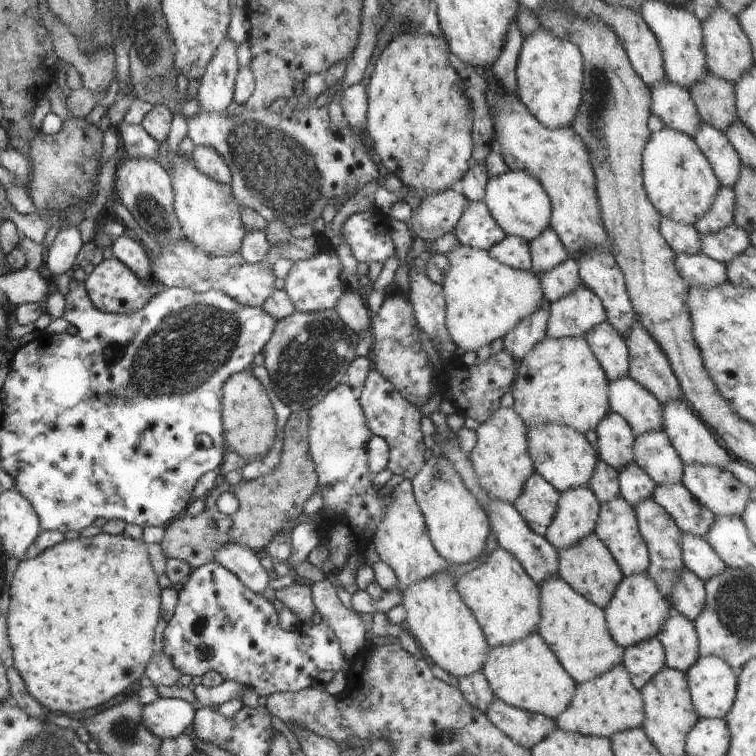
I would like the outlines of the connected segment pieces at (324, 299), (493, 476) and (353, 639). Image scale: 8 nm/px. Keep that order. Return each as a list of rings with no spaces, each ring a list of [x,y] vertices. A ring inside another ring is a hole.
[[[324,232],[318,233],[322,242],[320,244],[320,252],[308,260],[294,261],[292,272],[288,272],[288,276],[284,278],[284,290],[292,300],[294,308],[298,312],[322,312],[323,310],[336,310],[336,302],[342,296],[346,287],[340,280],[342,267],[340,258],[336,254],[334,242],[328,238]]]
[[[499,407],[488,420],[478,426],[476,446],[468,455],[476,472],[478,484],[490,494],[490,498],[514,504],[516,498],[522,494],[526,480],[535,473],[534,464],[528,454],[527,434],[526,425],[512,407]]]
[[[328,578],[311,586],[315,611],[338,638],[344,657],[350,661],[362,648],[366,648],[369,627],[357,612],[346,608]]]

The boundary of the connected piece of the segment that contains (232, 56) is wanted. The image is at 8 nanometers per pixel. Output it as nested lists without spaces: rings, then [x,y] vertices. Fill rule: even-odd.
[[[226,35],[200,80],[197,99],[206,112],[224,112],[234,101],[237,60],[237,46]]]

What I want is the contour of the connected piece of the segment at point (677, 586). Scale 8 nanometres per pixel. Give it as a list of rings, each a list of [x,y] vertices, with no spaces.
[[[682,570],[672,588],[672,609],[694,622],[704,610],[706,602],[704,583],[690,570]]]

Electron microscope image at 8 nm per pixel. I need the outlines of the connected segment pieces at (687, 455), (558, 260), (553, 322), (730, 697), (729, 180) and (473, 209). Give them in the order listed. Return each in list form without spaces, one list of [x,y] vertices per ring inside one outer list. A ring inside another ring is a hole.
[[[674,400],[674,402],[668,402],[668,404],[663,404],[662,406],[663,431],[680,455],[684,465],[718,466],[718,468],[726,471],[728,464],[735,461],[722,445],[720,439],[687,403],[681,400]]]
[[[552,227],[546,228],[536,240],[530,243],[532,268],[534,274],[542,274],[542,272],[550,272],[556,266],[560,266],[562,262],[566,262],[568,253],[564,248],[560,238]]]
[[[583,285],[550,305],[546,334],[550,338],[585,338],[586,332],[606,321],[602,302]]]
[[[703,656],[687,670],[693,706],[706,719],[725,719],[737,693],[737,674],[717,656]]]
[[[702,121],[693,139],[710,163],[721,186],[733,188],[740,178],[742,164],[728,137]]]
[[[484,201],[468,203],[454,233],[461,245],[487,251],[507,235],[490,216]]]

